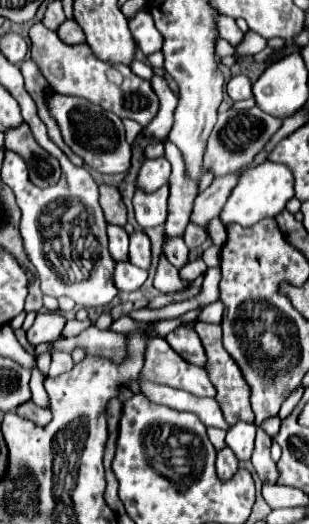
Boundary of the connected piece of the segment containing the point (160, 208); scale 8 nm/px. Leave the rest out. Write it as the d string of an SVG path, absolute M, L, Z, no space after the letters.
M164 185L160 191L154 193L142 193L136 191L132 205L136 221L142 229L158 227L166 221L166 199L168 199L168 185Z

